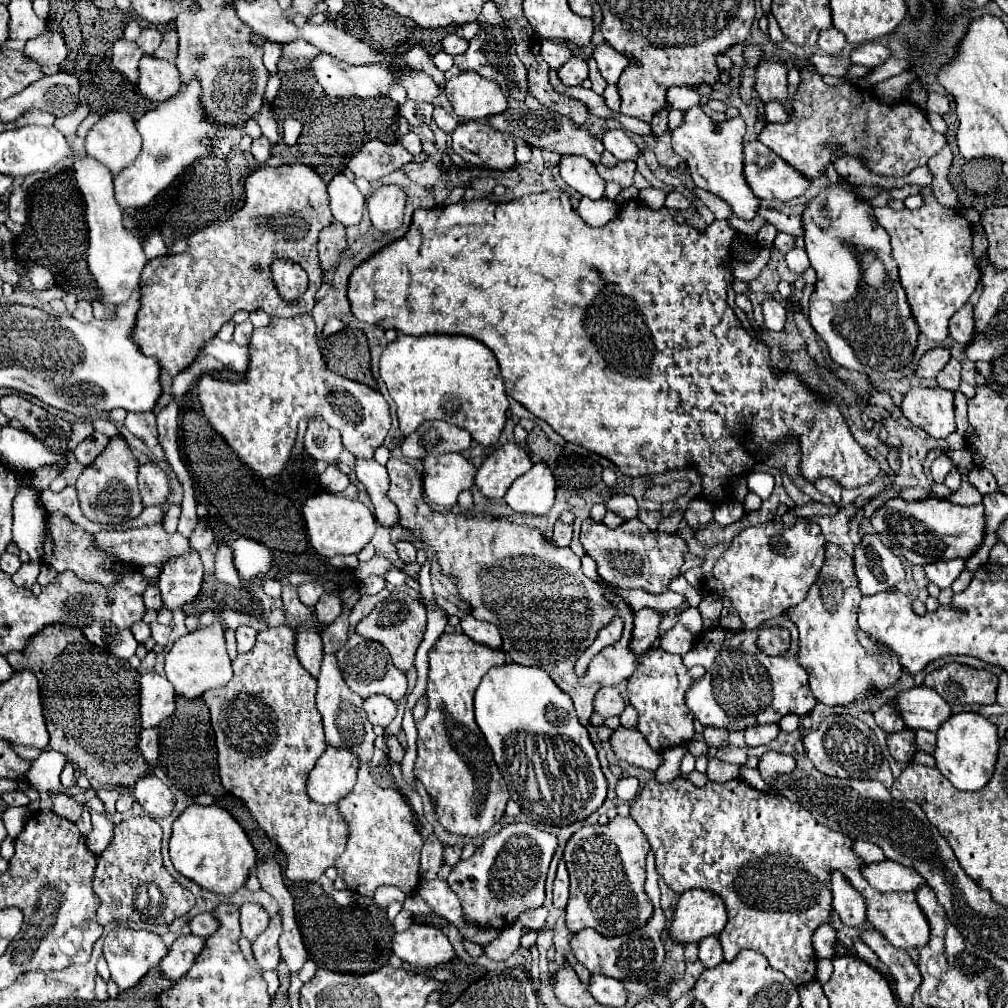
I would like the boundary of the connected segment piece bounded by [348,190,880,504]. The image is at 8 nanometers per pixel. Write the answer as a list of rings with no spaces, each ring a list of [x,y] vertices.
[[[546,190],[540,194],[528,194],[512,202],[496,204],[488,200],[464,200],[450,204],[446,208],[436,206],[430,210],[416,210],[410,230],[402,240],[396,240],[370,256],[358,268],[354,268],[348,286],[348,300],[352,304],[352,314],[366,322],[380,326],[384,330],[394,328],[402,334],[424,336],[424,334],[462,334],[486,344],[500,368],[504,368],[506,394],[520,402],[534,416],[542,418],[558,432],[564,440],[584,446],[586,450],[612,460],[618,470],[626,476],[646,476],[660,474],[668,470],[694,468],[702,480],[702,496],[710,498],[714,504],[730,502],[732,490],[730,480],[748,474],[748,468],[756,458],[766,458],[772,454],[776,444],[784,444],[788,438],[798,438],[800,442],[800,474],[808,482],[818,478],[834,478],[842,488],[858,488],[870,484],[880,472],[878,462],[852,438],[850,428],[832,400],[820,398],[812,388],[808,388],[796,374],[774,374],[770,364],[770,348],[764,342],[744,330],[734,310],[726,304],[727,284],[734,281],[729,270],[730,244],[736,240],[736,230],[728,226],[726,220],[716,220],[712,226],[700,234],[688,224],[678,224],[668,208],[650,210],[638,200],[626,202],[620,208],[616,220],[602,228],[588,226],[578,212],[572,208],[570,198],[562,190]]]

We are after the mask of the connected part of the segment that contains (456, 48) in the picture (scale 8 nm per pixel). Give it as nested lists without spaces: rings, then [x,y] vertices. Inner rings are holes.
[[[448,34],[444,40],[442,40],[442,48],[446,54],[450,56],[458,56],[458,54],[464,54],[468,50],[468,42],[456,34]]]

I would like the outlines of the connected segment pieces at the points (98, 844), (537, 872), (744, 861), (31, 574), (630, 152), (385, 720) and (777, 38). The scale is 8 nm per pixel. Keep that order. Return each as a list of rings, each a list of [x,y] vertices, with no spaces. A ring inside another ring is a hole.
[[[90,810],[90,814],[92,814],[92,832],[86,836],[86,844],[88,844],[90,852],[98,856],[112,842],[110,826],[114,826],[114,824],[104,814],[98,814],[92,810]]]
[[[512,822],[498,834],[486,838],[468,860],[460,860],[452,866],[446,882],[458,896],[470,922],[490,928],[506,928],[522,912],[542,906],[546,872],[556,848],[558,840],[554,834],[528,822]]]
[[[682,778],[668,784],[648,780],[632,804],[630,816],[656,852],[656,870],[670,890],[682,894],[688,888],[704,888],[716,892],[724,900],[728,924],[718,938],[724,948],[726,962],[732,962],[740,950],[750,948],[764,954],[770,966],[786,974],[786,978],[796,986],[814,982],[816,952],[812,948],[812,934],[820,924],[828,924],[832,916],[832,870],[840,870],[842,876],[864,896],[868,922],[872,922],[872,926],[888,938],[892,946],[906,950],[928,942],[930,928],[916,902],[916,894],[878,894],[878,890],[874,890],[860,872],[866,862],[854,854],[854,840],[850,836],[816,822],[806,808],[790,802],[788,798],[754,790],[742,778],[732,778],[724,784],[708,780],[702,788],[696,788]]]
[[[28,562],[28,564],[22,564],[16,574],[12,574],[12,580],[18,586],[30,588],[36,582],[38,574],[40,574],[40,564],[38,562]]]
[[[608,130],[602,138],[608,152],[614,154],[616,160],[632,160],[636,162],[640,156],[640,148],[624,130]]]
[[[370,696],[364,700],[364,710],[368,712],[368,720],[374,726],[388,726],[396,716],[396,704],[386,696]]]
[[[766,13],[765,15],[767,16],[769,22],[768,33],[773,43],[777,44],[784,41],[786,38],[782,33],[774,16],[771,13]]]

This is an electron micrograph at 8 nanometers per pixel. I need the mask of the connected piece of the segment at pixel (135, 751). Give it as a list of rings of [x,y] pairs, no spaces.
[[[54,622],[54,624],[46,626],[44,630],[40,630],[38,634],[34,634],[34,636],[28,640],[28,644],[26,644],[24,650],[20,650],[20,652],[8,652],[6,658],[10,658],[10,666],[12,666],[14,670],[32,670],[32,672],[38,676],[40,694],[42,694],[42,706],[44,706],[44,718],[46,718],[46,726],[48,726],[48,732],[50,732],[50,744],[48,744],[48,746],[50,746],[52,750],[58,750],[58,752],[62,752],[66,758],[74,760],[74,762],[86,772],[88,778],[92,778],[92,780],[96,780],[96,782],[100,782],[100,784],[106,784],[106,786],[134,786],[142,776],[146,776],[146,774],[152,772],[152,766],[142,758],[140,748],[138,748],[140,730],[142,730],[142,726],[140,726],[140,716],[138,716],[138,672],[128,664],[128,660],[118,658],[118,656],[114,656],[114,654],[110,654],[110,652],[106,652],[106,650],[94,646],[92,642],[88,642],[88,640],[84,638],[82,630],[72,628],[72,626],[64,624],[64,622]]]

